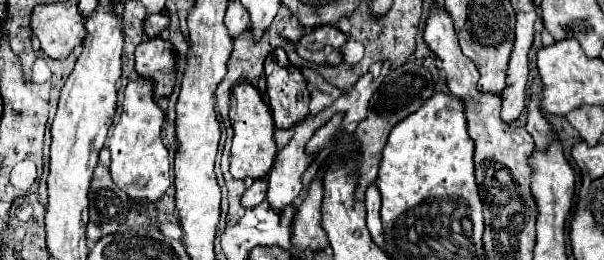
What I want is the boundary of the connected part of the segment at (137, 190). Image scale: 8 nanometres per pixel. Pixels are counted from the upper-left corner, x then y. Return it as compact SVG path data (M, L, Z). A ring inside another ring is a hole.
M151 78L131 80L125 88L123 112L113 128L113 136L107 146L111 150L111 176L113 182L137 202L155 202L159 200L171 184L171 164L169 152L161 140L161 126L165 122L163 110L155 104L153 98L155 82Z

